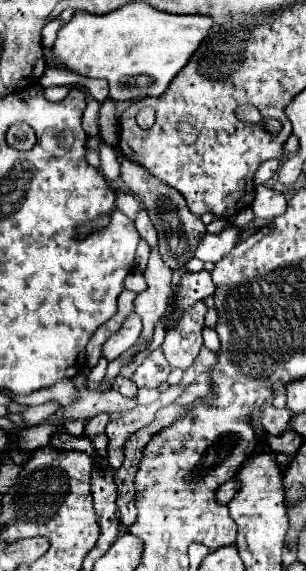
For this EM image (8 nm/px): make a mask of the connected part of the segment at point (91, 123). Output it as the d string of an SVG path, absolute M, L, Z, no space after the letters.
M85 94L85 100L87 100L87 108L85 108L85 114L83 114L83 128L89 136L95 136L95 138L101 140L101 136L99 136L99 110L101 110L101 104L91 94Z

